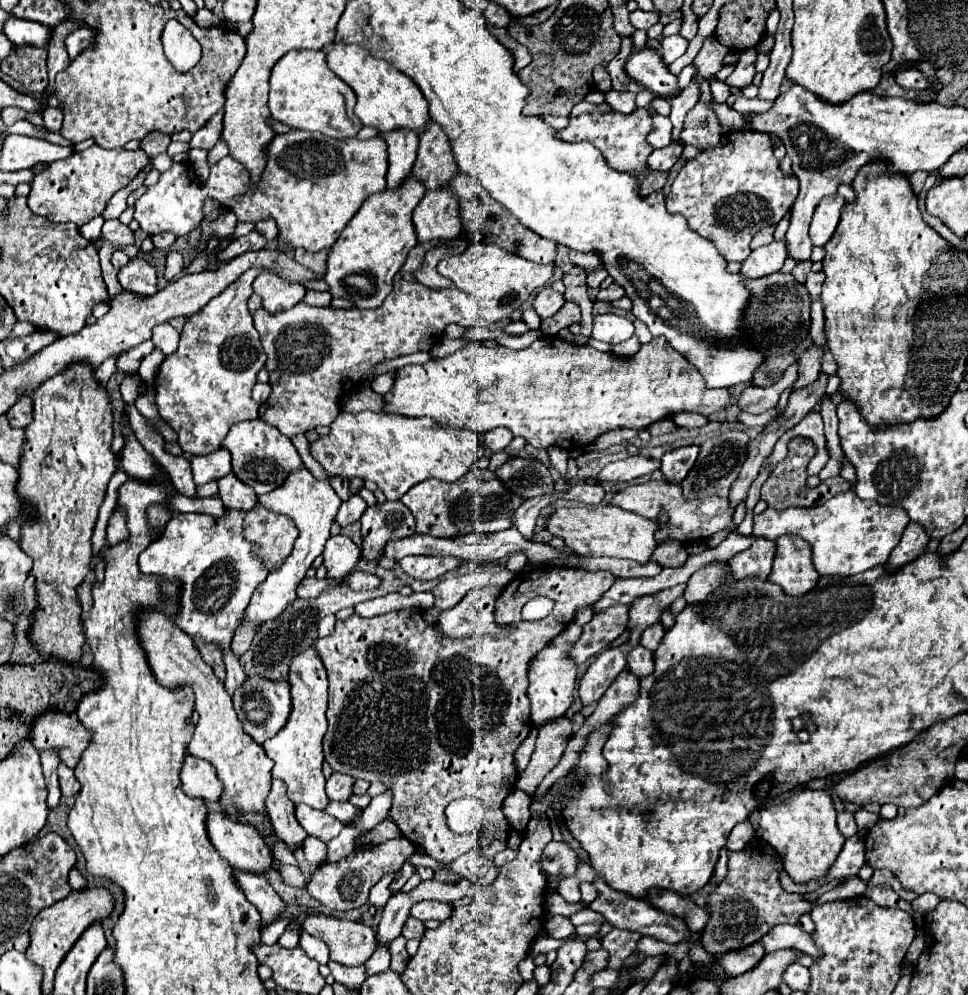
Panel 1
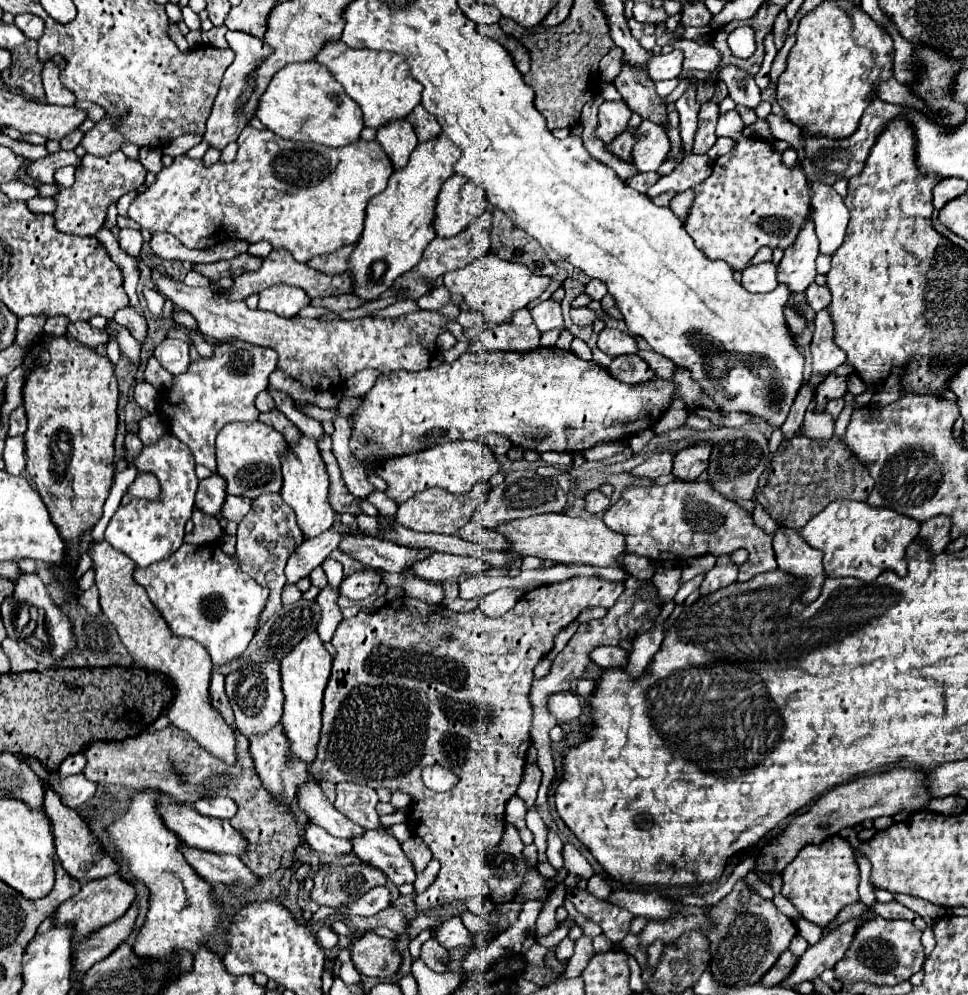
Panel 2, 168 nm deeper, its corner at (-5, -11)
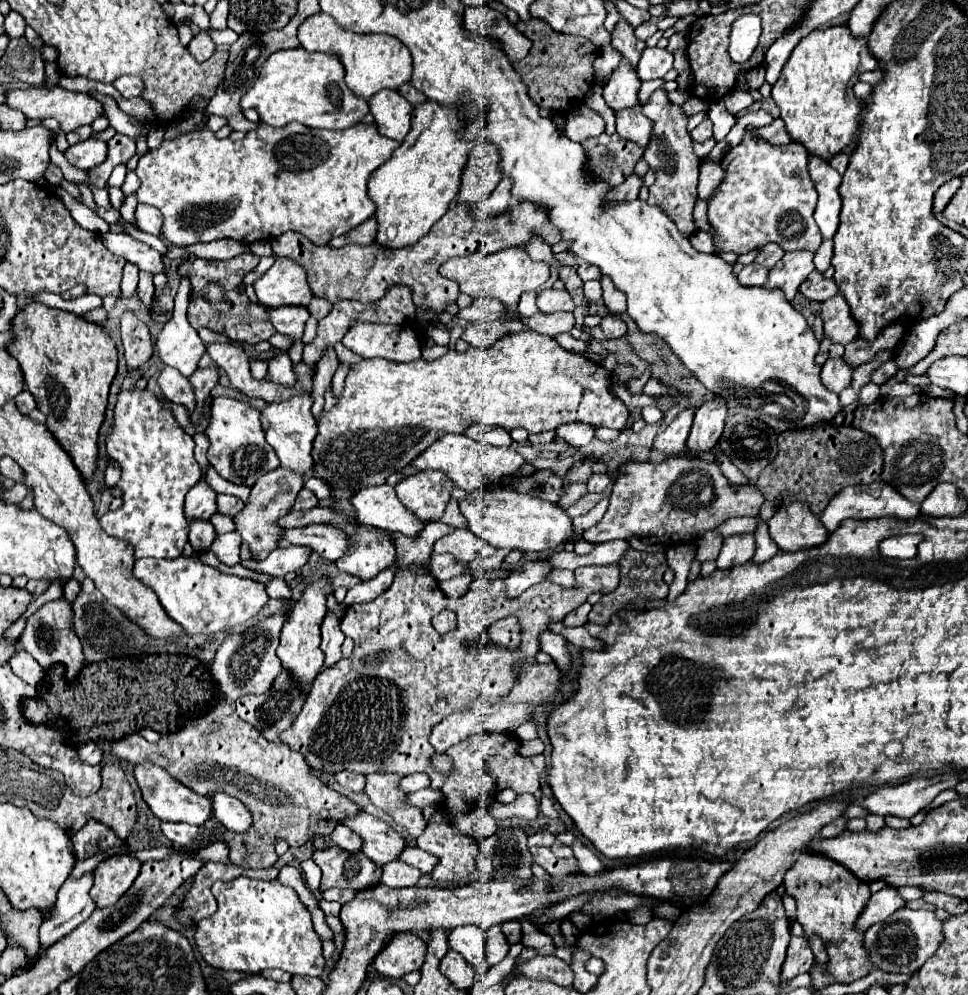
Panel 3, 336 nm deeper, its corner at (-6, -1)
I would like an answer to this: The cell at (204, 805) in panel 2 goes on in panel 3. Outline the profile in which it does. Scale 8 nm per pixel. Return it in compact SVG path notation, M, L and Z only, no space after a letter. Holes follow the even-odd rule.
M216 792L212 796L212 808L214 808L214 816L228 830L244 832L244 830L248 830L248 824L252 824L252 818L248 816L246 806L242 806L242 802L238 798L232 798L230 794Z

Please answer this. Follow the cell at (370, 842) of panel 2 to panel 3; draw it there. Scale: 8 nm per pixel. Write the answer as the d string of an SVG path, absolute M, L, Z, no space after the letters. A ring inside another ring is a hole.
M406 848L402 850L402 854L398 856L398 860L406 862L408 866L418 868L422 874L428 874L432 870L432 866L436 866L436 858L420 848Z

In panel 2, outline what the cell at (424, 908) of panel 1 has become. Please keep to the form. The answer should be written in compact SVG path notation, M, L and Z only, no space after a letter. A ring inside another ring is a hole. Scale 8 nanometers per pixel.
M453 916L449 920L445 920L437 930L435 930L435 940L439 944L443 944L443 948L451 950L451 948L463 948L465 952L473 952L471 950L471 932L463 926L459 916Z

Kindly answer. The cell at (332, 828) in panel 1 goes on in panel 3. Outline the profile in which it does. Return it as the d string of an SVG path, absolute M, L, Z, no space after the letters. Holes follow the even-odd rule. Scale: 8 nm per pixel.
M338 824L332 834L330 834L330 840L334 846L342 848L342 850L348 850L348 852L358 852L362 848L362 842L360 842L360 836L354 834L350 828Z

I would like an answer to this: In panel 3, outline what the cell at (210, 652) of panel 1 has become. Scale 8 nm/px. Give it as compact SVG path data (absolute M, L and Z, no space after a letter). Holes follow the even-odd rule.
M224 696L214 698L212 704L214 706L208 708L198 718L192 716L192 720L182 720L178 732L160 738L156 744L148 742L140 734L132 734L128 738L114 742L112 754L130 764L152 762L164 768L174 780L194 790L196 794L210 798L214 792L226 792L242 800L248 812L252 814L252 826L246 832L224 830L224 842L228 844L228 854L232 864L240 868L272 868L278 860L278 854L274 852L276 838L284 838L292 848L296 848L310 842L314 836L328 836L334 830L334 826L340 824L340 818L344 818L344 814L360 812L360 808L352 800L330 790L320 778L316 778L310 772L306 760L298 752L290 750L286 744L274 744L264 740L264 736L258 734L258 730L252 724L246 724L242 718L238 718L234 704L228 702Z

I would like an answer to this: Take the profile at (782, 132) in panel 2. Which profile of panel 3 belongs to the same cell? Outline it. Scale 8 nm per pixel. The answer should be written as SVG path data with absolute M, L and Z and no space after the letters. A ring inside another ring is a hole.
M812 156L808 160L808 172L818 192L814 220L822 232L822 238L832 238L838 230L838 214L842 206L842 198L838 192L842 176L820 156Z

